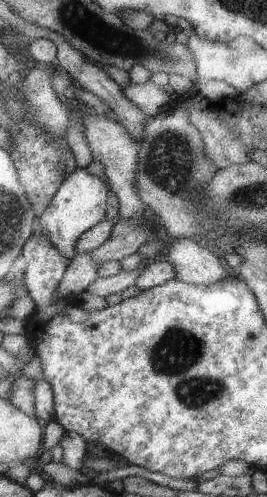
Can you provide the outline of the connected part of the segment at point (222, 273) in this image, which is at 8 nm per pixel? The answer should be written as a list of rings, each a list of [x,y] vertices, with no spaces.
[[[178,237],[168,245],[170,260],[177,269],[177,279],[198,285],[210,285],[231,276],[223,261],[198,238]]]

